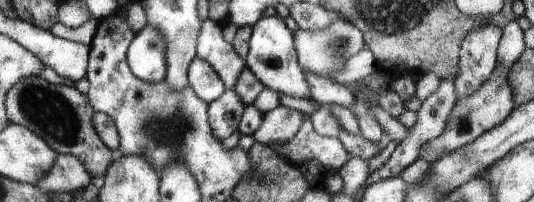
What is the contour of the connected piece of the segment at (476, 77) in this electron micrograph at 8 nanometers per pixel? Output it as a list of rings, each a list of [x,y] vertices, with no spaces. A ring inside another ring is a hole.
[[[480,25],[462,37],[458,51],[458,71],[454,87],[458,99],[472,95],[492,73],[496,51],[502,37],[502,27]]]

